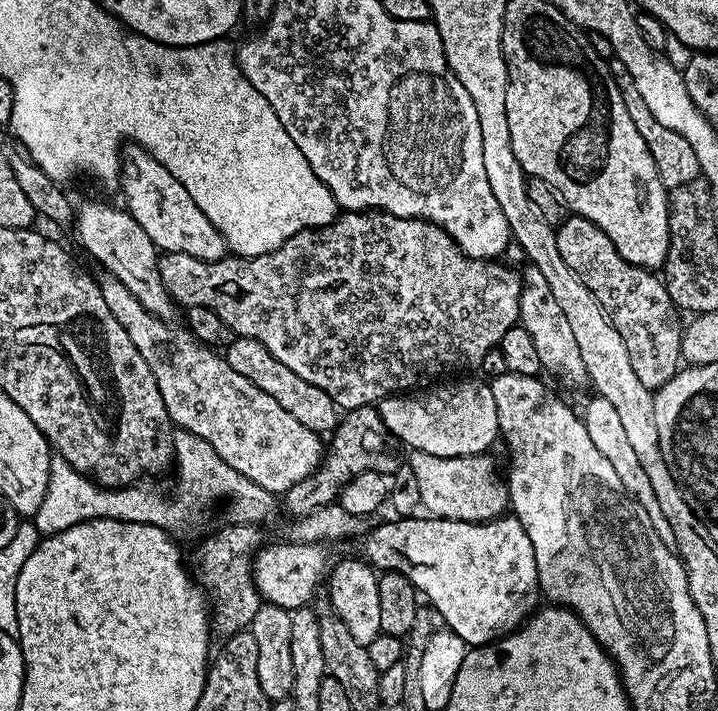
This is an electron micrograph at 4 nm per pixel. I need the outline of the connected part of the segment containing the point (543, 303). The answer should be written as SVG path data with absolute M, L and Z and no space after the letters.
M531 266L525 269L522 272L519 323L528 331L530 338L534 338L541 369L545 373L553 372L554 375L561 376L568 384L587 385L589 379L586 362L582 362L582 354L578 351L578 342L574 339L574 334L570 331L566 313L562 311L562 306L558 306L546 278L542 278L542 270Z

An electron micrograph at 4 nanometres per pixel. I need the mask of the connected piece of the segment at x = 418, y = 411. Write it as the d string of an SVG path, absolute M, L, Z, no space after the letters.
M456 378L453 384L385 396L379 401L378 409L386 433L397 441L400 439L399 443L412 452L435 456L478 456L487 453L488 447L500 436L492 385L483 379L468 379L472 378Z

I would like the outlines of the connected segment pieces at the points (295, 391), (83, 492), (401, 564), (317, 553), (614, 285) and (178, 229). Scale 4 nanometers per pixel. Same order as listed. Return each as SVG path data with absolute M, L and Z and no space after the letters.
M233 339L232 343L227 345L226 359L230 366L234 366L234 370L238 370L238 374L242 374L242 378L250 378L250 382L254 382L258 390L270 394L270 398L274 398L274 402L278 402L278 406L282 406L286 414L298 418L298 422L302 422L306 430L314 430L317 434L331 434L340 423L341 409L336 407L330 394L306 382L306 378L298 378L298 374L294 374L290 366L282 366L282 362L278 362L278 358L274 358L274 354L270 354L270 350L266 350L266 346L262 346L258 341Z
M180 430L173 435L172 445L176 451L174 457L174 473L176 472L176 497L173 500L167 500L152 482L137 482L129 484L123 488L101 488L93 477L74 470L74 466L70 466L70 462L66 462L58 455L53 455L50 462L50 482L46 486L46 498L42 498L42 506L38 506L34 523L41 537L53 536L62 530L70 530L70 526L78 526L87 520L125 520L126 522L138 522L139 524L149 524L150 526L158 526L162 531L169 534L177 534L176 532L196 532L204 524L204 519L208 516L208 503L212 500L212 492L221 492L224 496L232 496L232 504L236 507L237 517L243 518L245 521L251 522L257 526L263 525L263 520L268 520L272 516L272 511L278 508L278 500L273 493L262 490L262 486L258 486L254 482L250 482L250 478L246 478L242 474L238 474L238 470L234 470L234 466L230 466L218 454L218 450L214 450L214 446L210 446L210 442L206 442L202 438L198 438L194 434Z
M505 514L499 516L497 520L487 520L481 524L458 522L457 520L438 520L435 518L423 518L424 520L420 520L421 517L419 515L391 519L374 529L365 538L364 552L368 555L366 557L367 563L377 570L406 574L406 578L410 578L410 582L416 587L417 593L423 599L425 596L436 607L437 614L444 619L441 620L443 627L449 628L454 634L458 634L458 638L462 638L464 644L469 646L491 644L492 641L499 640L501 636L506 636L509 632L516 631L533 612L537 611L538 605L541 603L539 600L542 600L542 593L540 590L540 579L538 578L538 566L534 562L534 546L530 546L530 537L526 535L526 530L522 530L522 522L518 522L516 516Z
M281 542L261 547L252 561L252 580L267 603L289 610L313 603L316 587L325 583L330 572L328 552L323 543L294 544Z
M572 214L561 220L556 228L556 241L566 266L570 266L570 270L574 270L574 274L582 278L586 290L594 294L594 298L600 303L600 309L608 316L608 321L616 327L618 334L622 334L622 342L626 342L626 354L630 354L630 366L634 366L634 374L638 374L642 386L655 390L670 382L670 378L676 376L682 364L680 359L682 328L679 323L676 325L676 320L672 317L674 305L664 288L663 279L655 271L626 262L626 258L618 254L614 242L606 238L604 231L584 216Z
M131 142L123 145L119 163L118 188L124 191L123 207L133 216L134 221L146 230L147 237L161 253L190 254L190 258L199 260L224 259L229 251L228 241L216 229L214 222L210 222L210 218L206 218L206 214L202 214L202 210L198 210L198 202L194 202L194 198L190 198L190 190L186 190L186 186L182 186L182 182L178 182L178 178L174 178L174 174L170 174L170 170L166 170L166 166L162 166L145 148Z

